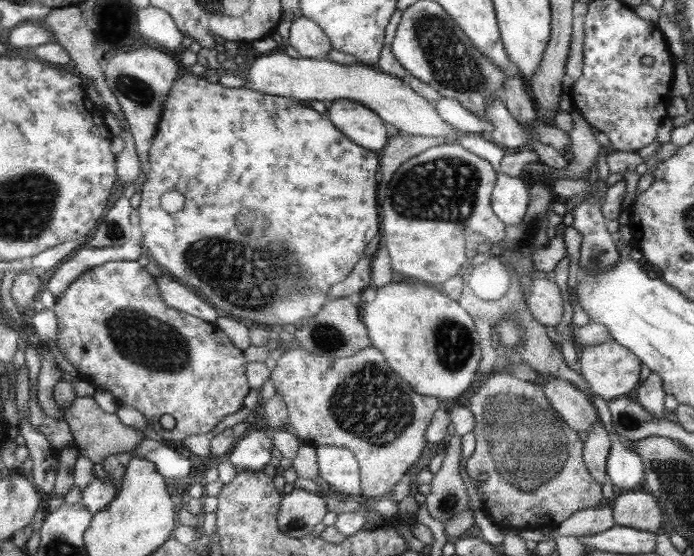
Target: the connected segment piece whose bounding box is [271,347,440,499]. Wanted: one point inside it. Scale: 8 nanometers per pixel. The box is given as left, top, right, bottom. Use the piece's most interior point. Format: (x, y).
(325, 397)

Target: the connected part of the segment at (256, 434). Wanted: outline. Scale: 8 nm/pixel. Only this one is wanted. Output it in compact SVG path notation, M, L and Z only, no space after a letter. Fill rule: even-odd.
M256 430L243 434L235 443L234 451L228 460L236 470L262 471L272 460L271 450L274 448L272 437L268 431Z

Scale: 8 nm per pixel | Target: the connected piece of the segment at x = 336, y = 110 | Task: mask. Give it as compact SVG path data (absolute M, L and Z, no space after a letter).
M336 99L327 109L335 129L355 144L376 152L388 144L389 125L366 106L350 99Z

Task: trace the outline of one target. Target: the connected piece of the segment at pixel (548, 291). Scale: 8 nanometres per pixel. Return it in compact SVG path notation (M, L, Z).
M532 278L525 301L532 316L545 327L556 327L562 320L562 294L554 279Z

